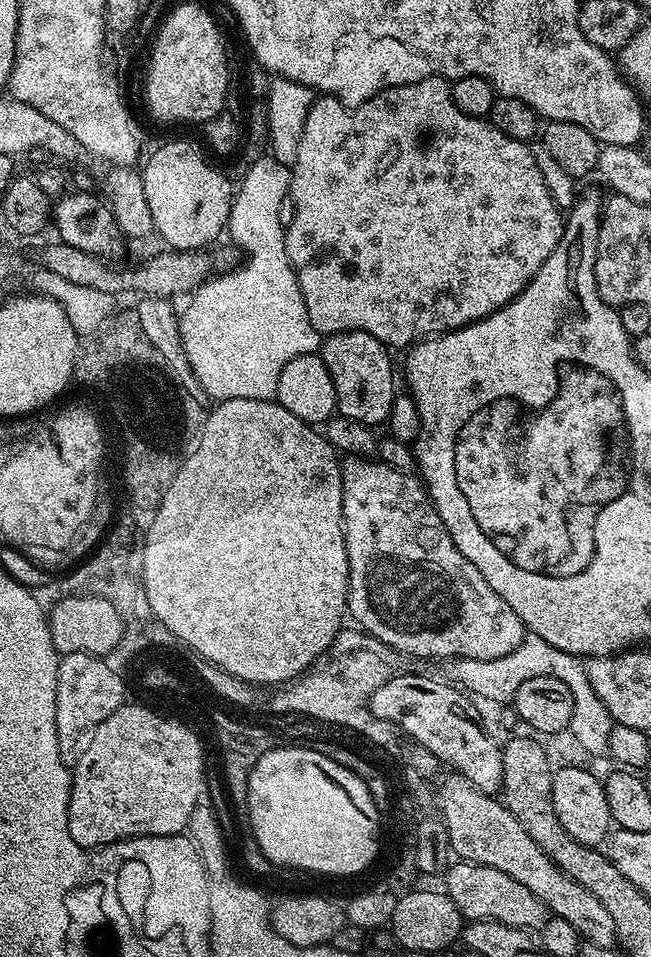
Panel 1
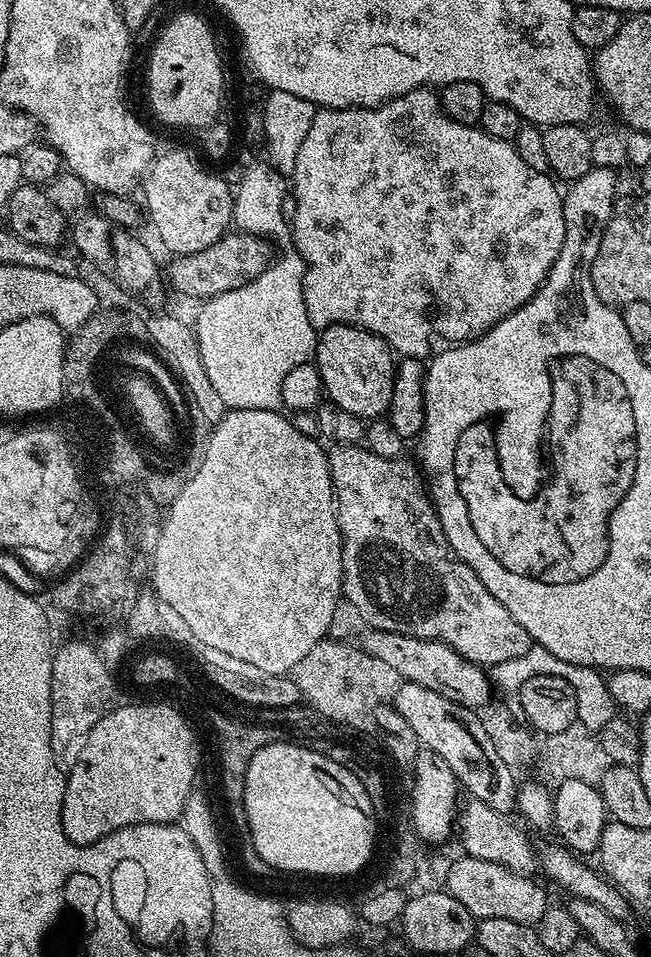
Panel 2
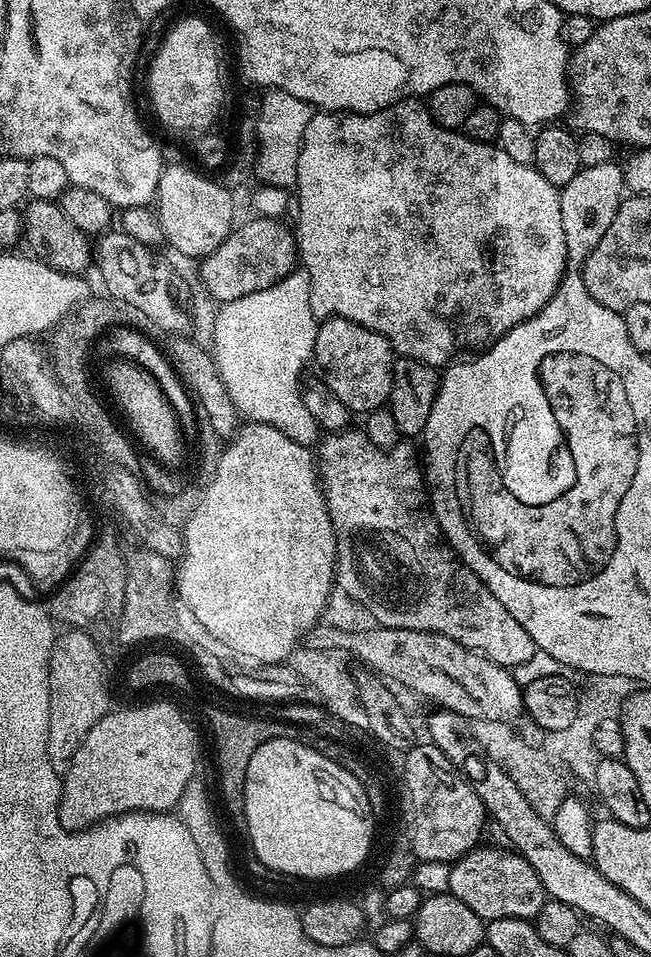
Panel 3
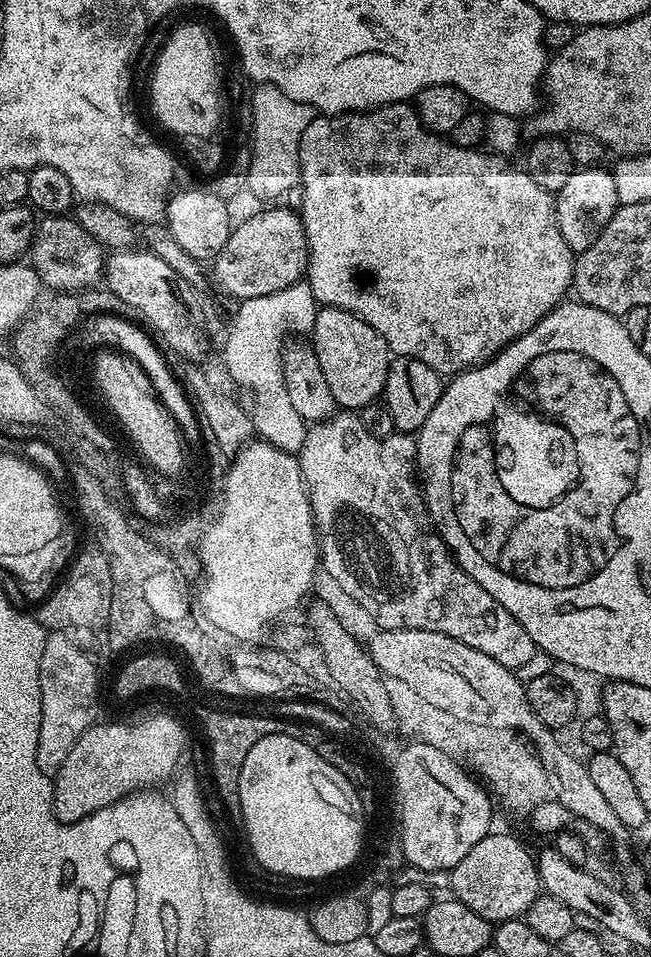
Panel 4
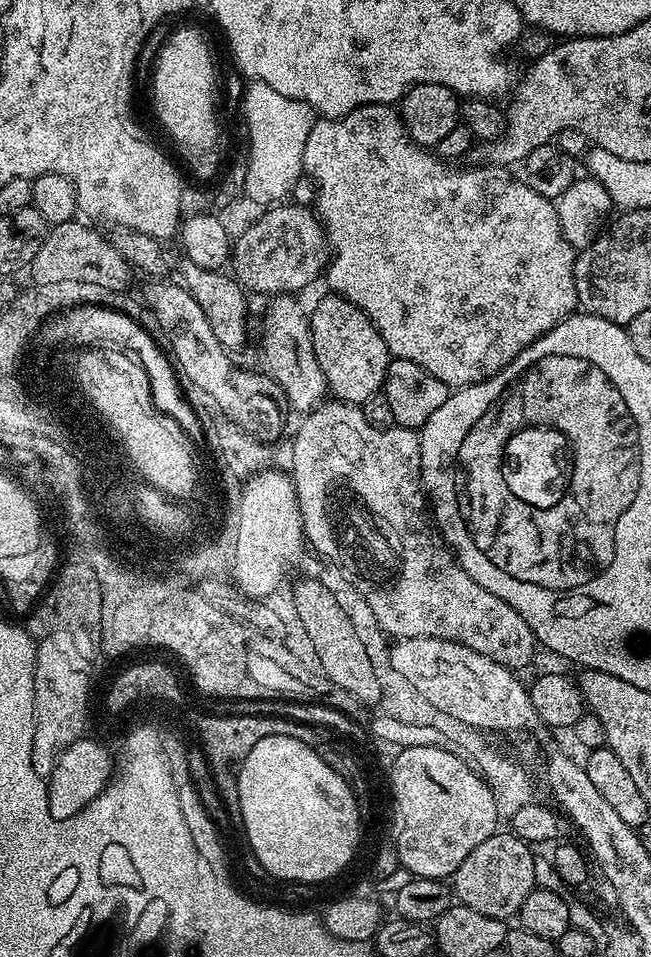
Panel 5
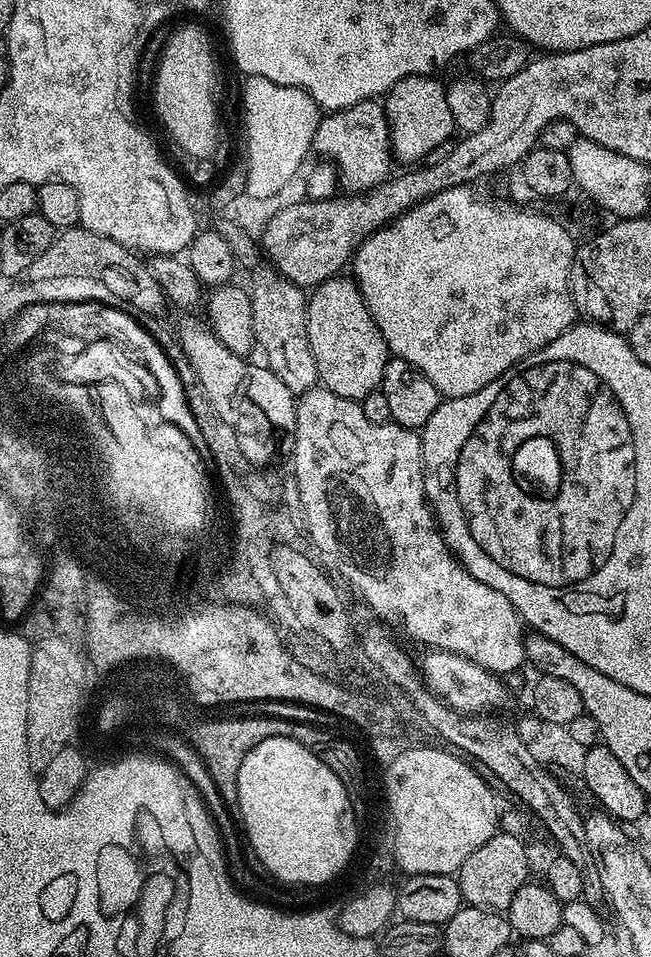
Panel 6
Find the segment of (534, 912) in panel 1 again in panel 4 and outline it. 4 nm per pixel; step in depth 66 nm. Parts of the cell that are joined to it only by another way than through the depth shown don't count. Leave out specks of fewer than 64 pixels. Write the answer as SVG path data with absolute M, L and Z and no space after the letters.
M493 830L486 838L482 838L482 842L478 842L478 846L474 846L474 850L470 850L470 854L466 854L466 858L462 858L462 862L458 862L458 866L452 868L450 879L452 879L451 895L466 906L470 906L474 914L486 918L489 922L523 917L542 895L540 875L536 869L536 856L528 853L527 846L518 837L499 830Z

